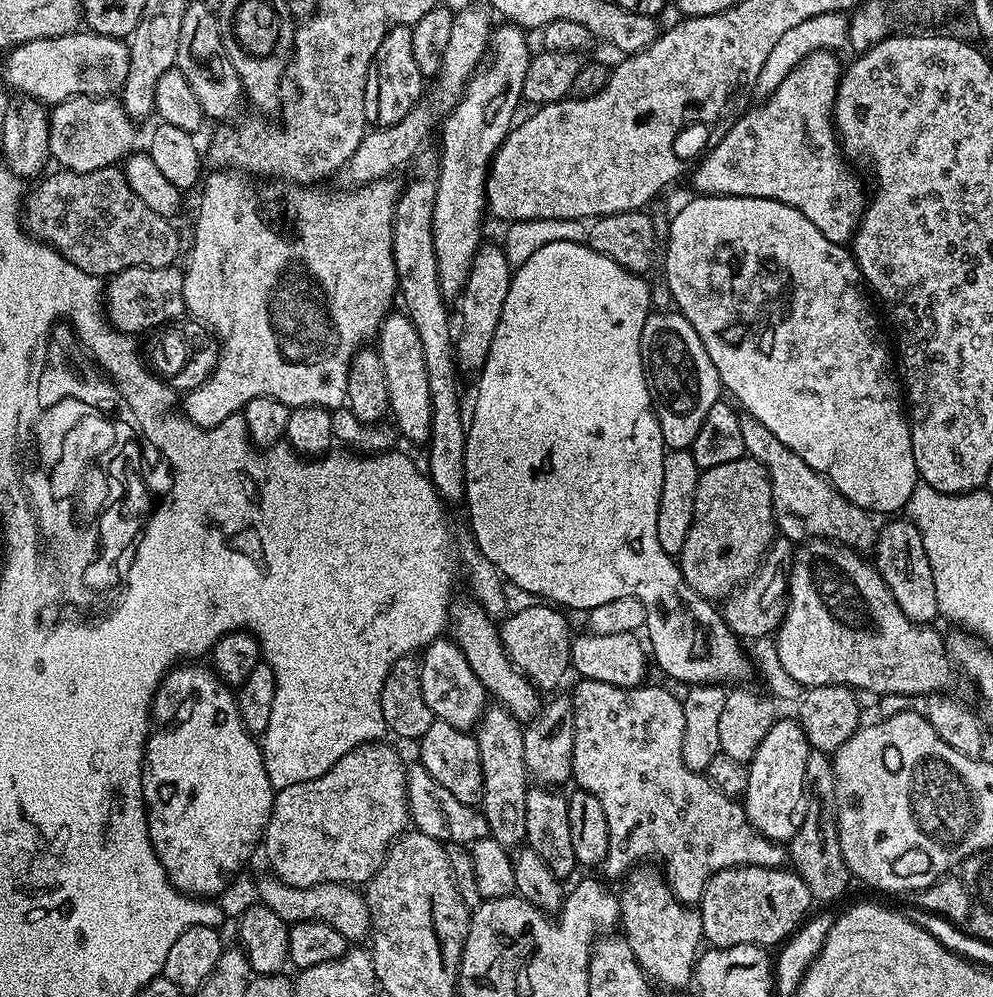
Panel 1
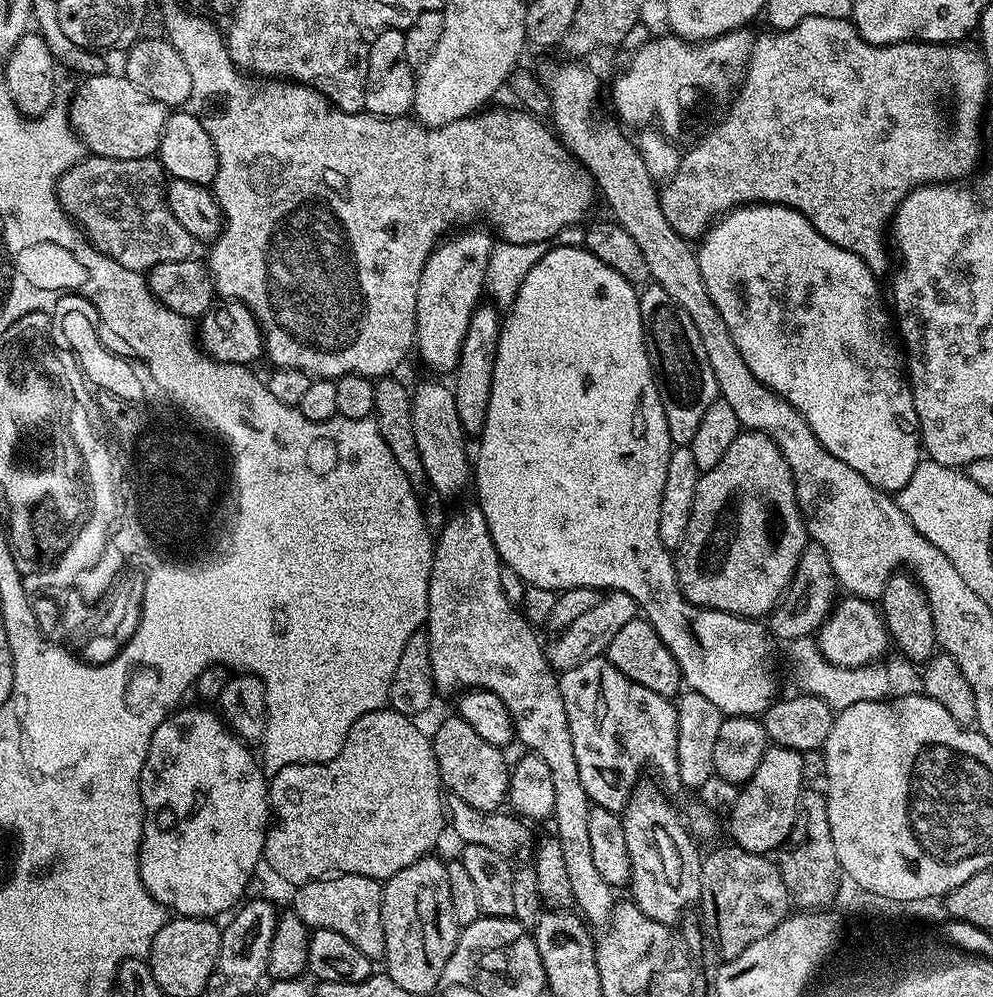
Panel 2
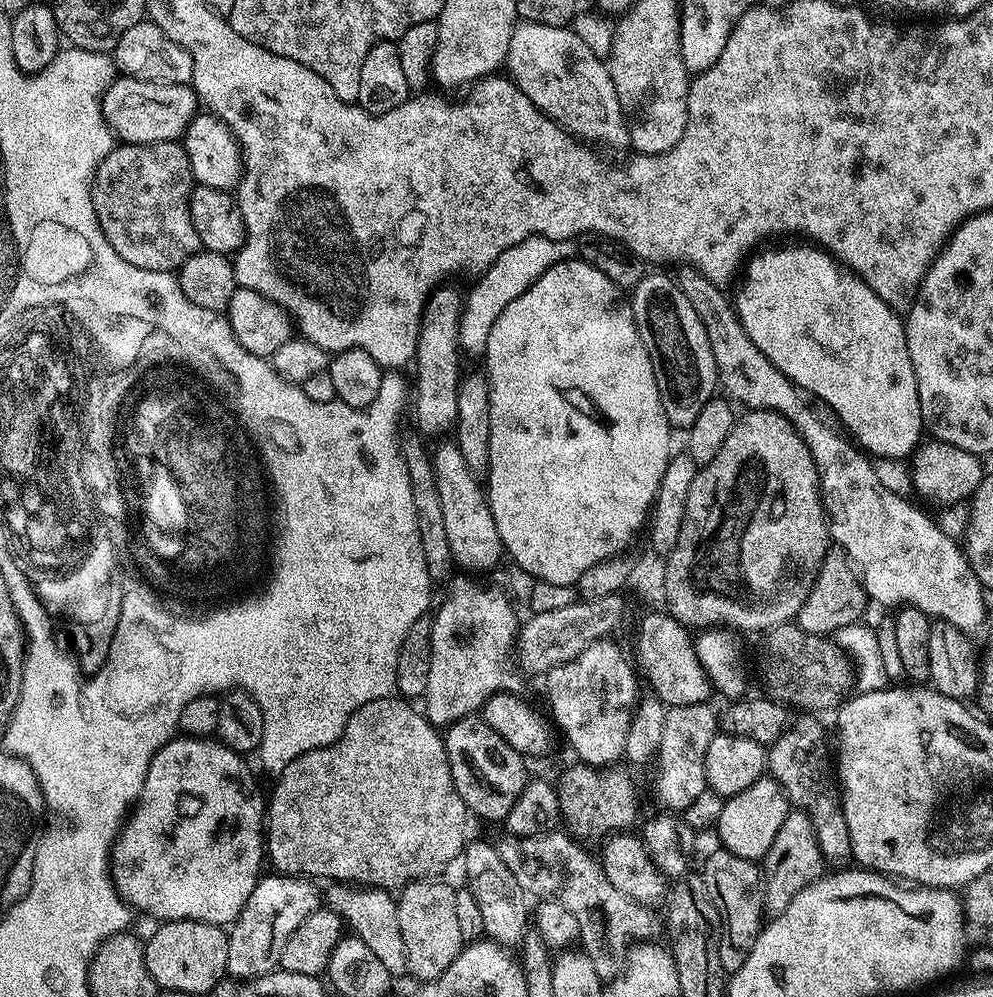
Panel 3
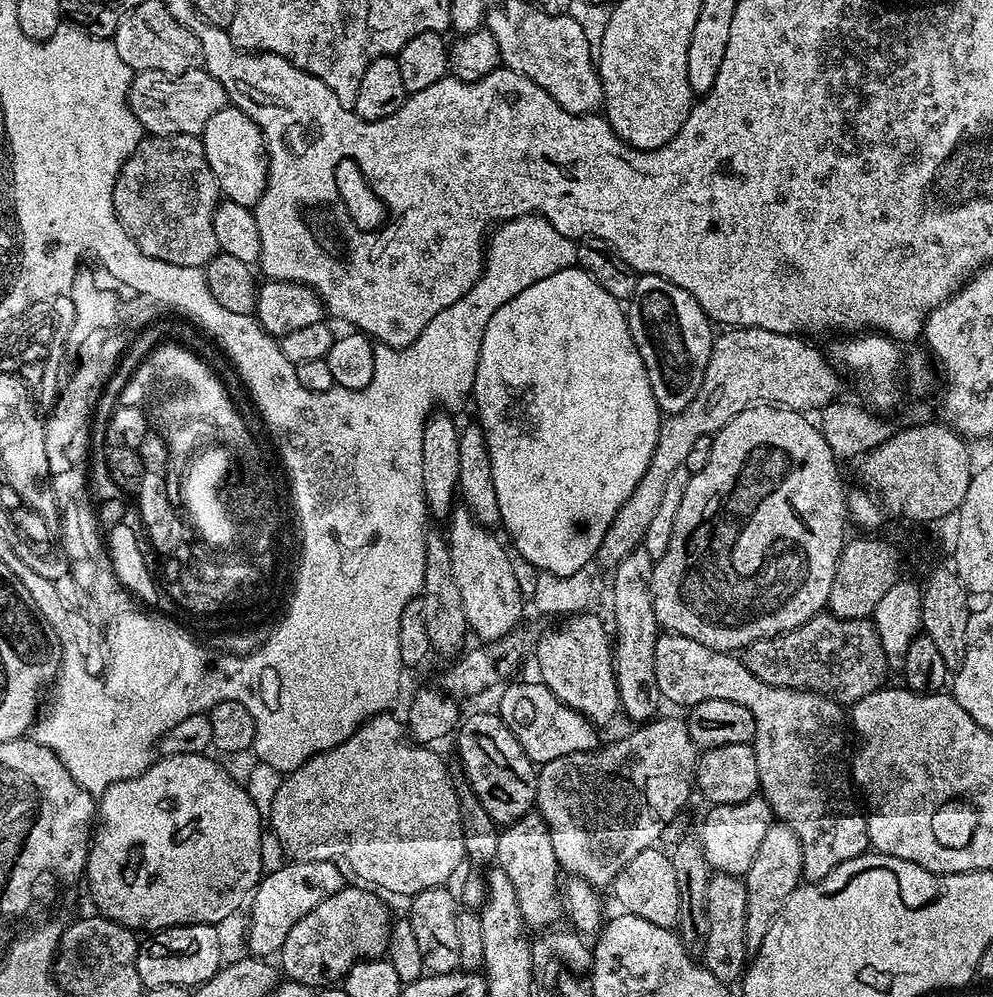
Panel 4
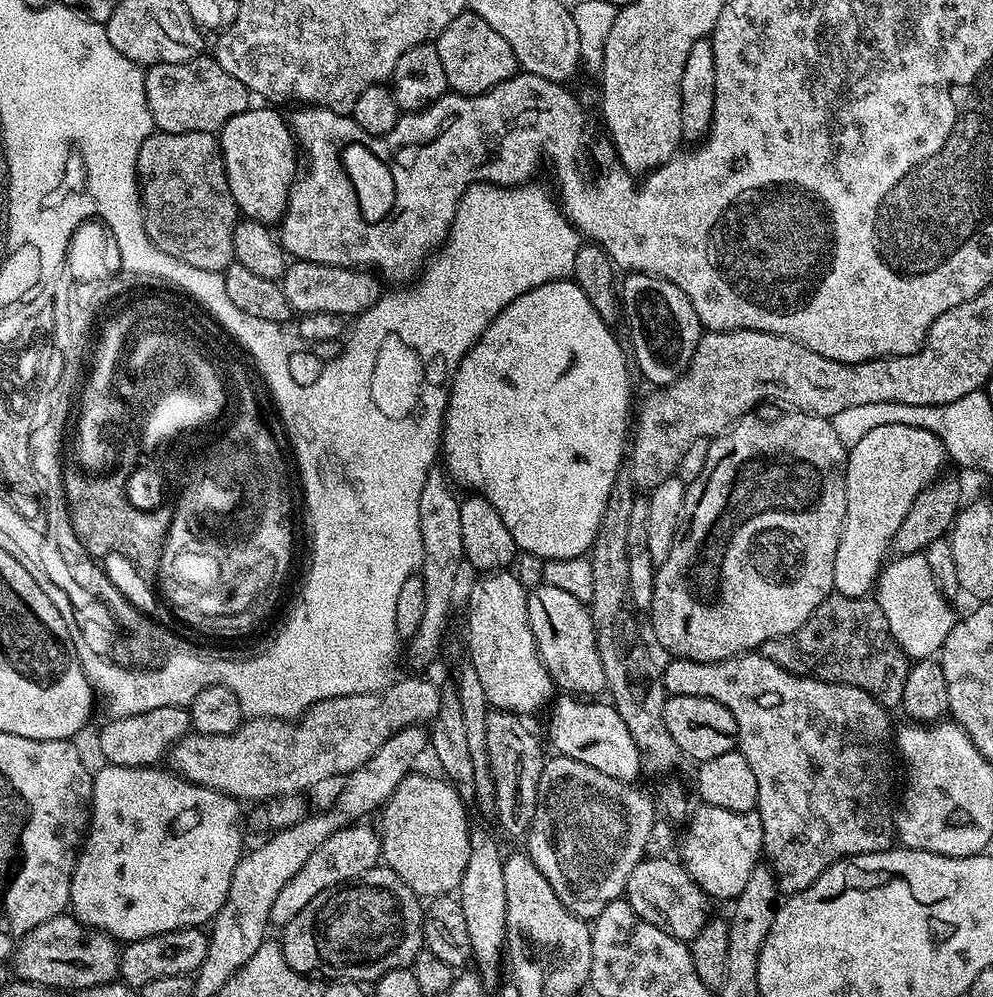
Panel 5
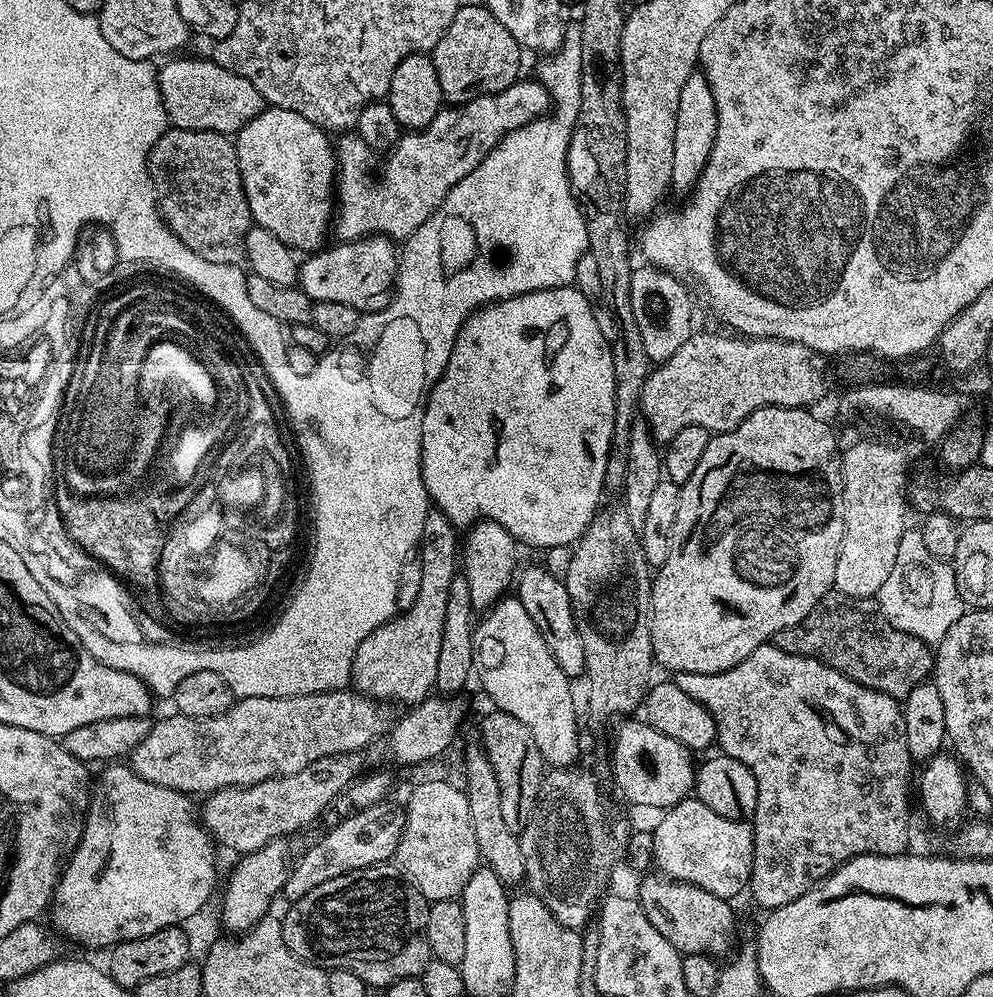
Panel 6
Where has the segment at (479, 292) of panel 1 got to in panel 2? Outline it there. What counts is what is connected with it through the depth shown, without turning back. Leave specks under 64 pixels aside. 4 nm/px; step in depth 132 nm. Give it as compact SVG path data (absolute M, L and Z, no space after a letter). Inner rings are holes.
M484 302L474 309L470 326L466 326L466 338L462 342L458 367L454 373L456 381L451 381L450 387L456 394L460 427L468 434L478 434L484 428L486 410L490 402L490 386L494 378L494 362L501 323L501 313L491 303Z

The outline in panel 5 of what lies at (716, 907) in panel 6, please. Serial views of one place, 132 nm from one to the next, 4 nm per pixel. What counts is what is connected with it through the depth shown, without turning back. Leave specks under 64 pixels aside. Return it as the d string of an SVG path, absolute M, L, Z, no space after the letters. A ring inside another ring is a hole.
M672 858L640 860L630 874L623 895L628 905L646 922L685 942L691 942L710 918L709 897L705 896L700 887L693 882L683 863L676 861L675 864Z

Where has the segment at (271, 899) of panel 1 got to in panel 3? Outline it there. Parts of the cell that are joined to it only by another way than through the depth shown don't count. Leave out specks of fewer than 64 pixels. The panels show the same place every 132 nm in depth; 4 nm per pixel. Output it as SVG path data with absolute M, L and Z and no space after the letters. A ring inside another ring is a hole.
M332 886L326 892L326 904L331 911L339 913L359 940L370 946L371 952L379 958L382 966L386 966L386 970L390 970L393 978L409 975L406 942L402 938L402 926L398 926L396 900L391 891L373 890L367 886Z

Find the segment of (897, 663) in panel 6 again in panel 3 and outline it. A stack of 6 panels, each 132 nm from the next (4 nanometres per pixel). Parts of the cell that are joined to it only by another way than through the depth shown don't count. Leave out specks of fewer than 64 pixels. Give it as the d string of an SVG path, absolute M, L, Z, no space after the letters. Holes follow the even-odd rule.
M795 622L767 629L762 639L760 676L764 679L763 691L771 699L793 709L804 708L800 710L808 714L821 714L839 709L853 695L854 664L835 639L810 634Z

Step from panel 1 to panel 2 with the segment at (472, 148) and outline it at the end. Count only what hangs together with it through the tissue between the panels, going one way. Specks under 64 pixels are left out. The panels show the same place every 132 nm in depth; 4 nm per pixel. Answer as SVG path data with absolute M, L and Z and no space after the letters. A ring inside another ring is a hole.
M472 226L441 239L426 258L426 266L422 266L422 274L418 278L414 348L417 353L420 351L425 366L432 374L455 373L462 342L466 338L466 326L470 326L472 312L486 292L484 279L494 240L483 227L476 227L480 226Z

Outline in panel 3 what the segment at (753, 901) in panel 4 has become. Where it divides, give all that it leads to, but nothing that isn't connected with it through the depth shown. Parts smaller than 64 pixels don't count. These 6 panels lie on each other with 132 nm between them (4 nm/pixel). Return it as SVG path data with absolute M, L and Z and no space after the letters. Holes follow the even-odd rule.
M790 810L786 814L786 822L778 826L778 835L774 843L764 855L762 861L762 887L764 890L764 910L769 917L782 914L786 906L800 893L826 872L826 861L820 853L818 838L807 812Z

